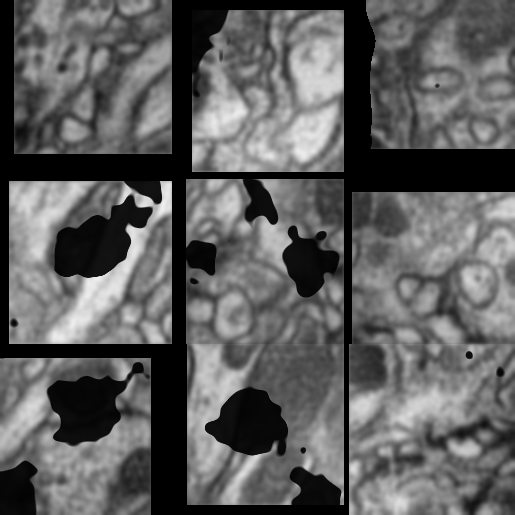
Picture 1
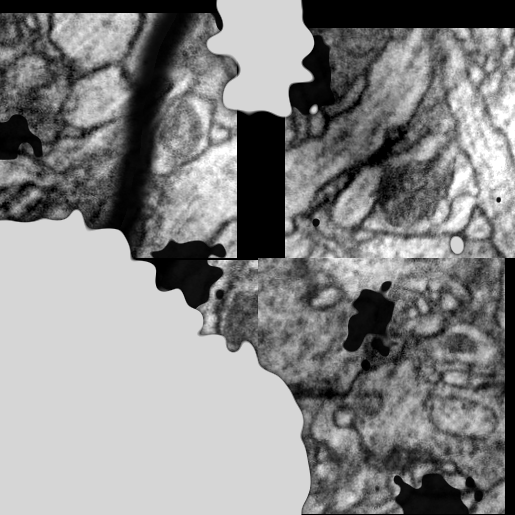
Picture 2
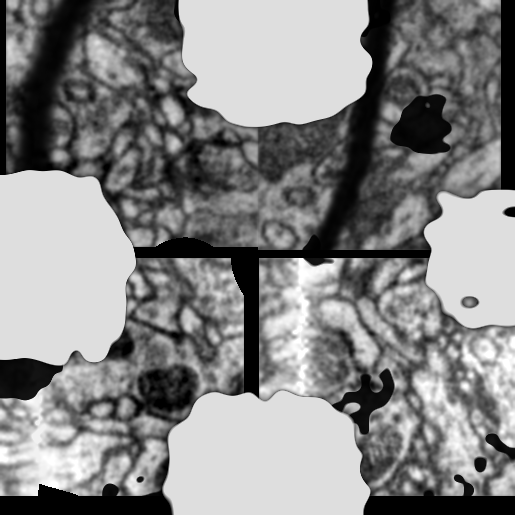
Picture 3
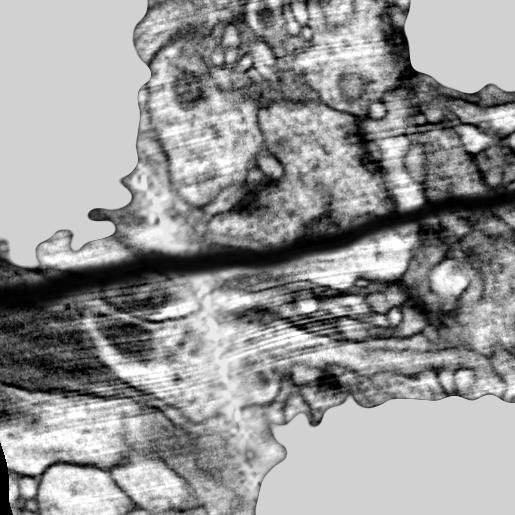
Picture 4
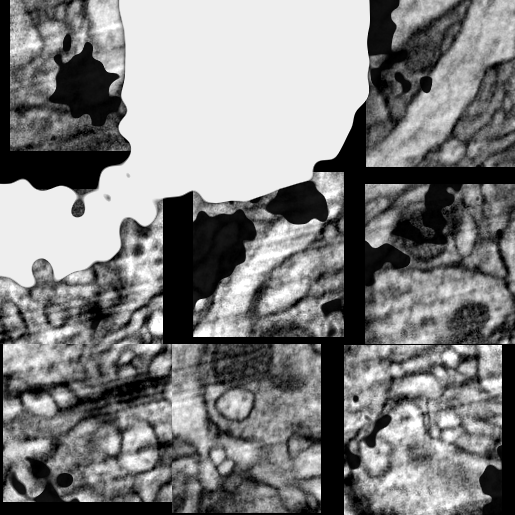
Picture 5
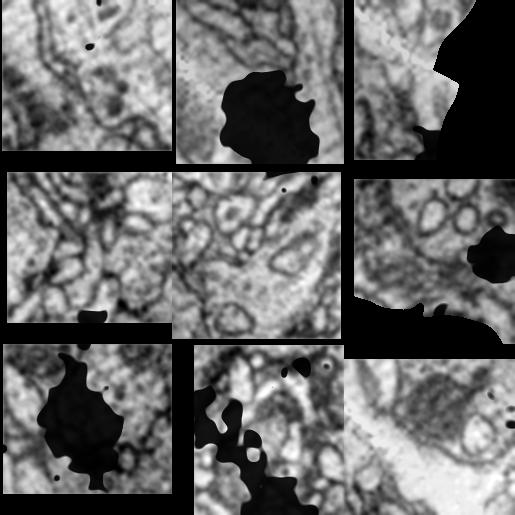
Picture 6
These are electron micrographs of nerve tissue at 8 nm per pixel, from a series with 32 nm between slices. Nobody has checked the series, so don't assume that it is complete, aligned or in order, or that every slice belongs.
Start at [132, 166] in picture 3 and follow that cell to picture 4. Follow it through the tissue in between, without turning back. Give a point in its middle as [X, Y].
[511, 214]

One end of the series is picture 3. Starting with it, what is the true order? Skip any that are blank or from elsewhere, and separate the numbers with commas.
3, 1, 5, 6, 4, 2

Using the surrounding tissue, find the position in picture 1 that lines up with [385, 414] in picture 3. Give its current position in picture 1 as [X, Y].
[142, 438]

